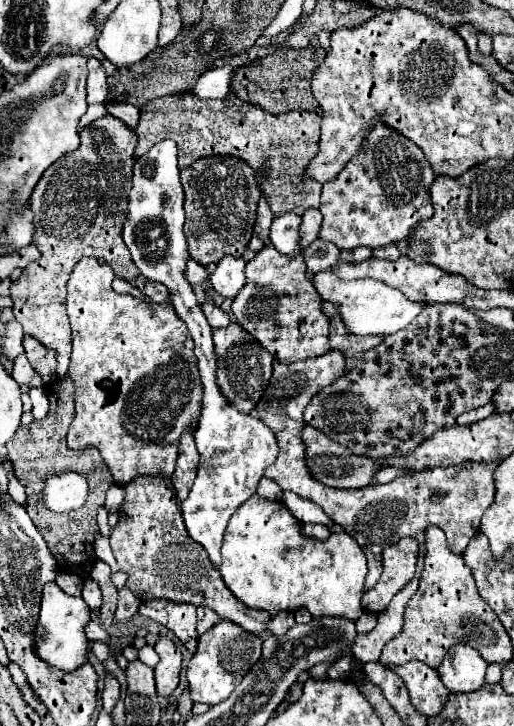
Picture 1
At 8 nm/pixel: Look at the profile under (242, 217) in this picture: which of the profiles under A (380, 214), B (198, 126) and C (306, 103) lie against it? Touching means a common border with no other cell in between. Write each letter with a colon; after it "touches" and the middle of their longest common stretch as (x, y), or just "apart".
A: apart
B: touches (232, 157)
C: apart

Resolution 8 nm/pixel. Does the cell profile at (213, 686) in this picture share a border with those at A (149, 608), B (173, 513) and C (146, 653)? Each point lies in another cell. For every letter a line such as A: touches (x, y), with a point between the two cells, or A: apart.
A: touches (196, 645)
B: touches (242, 627)
C: apart

